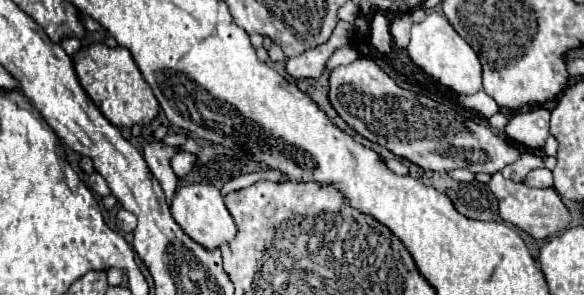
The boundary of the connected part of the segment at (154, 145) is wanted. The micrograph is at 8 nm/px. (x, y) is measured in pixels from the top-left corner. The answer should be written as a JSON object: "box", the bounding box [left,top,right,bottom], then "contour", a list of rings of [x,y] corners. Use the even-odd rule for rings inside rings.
{"box":[143,138,181,202],"contour":[[[151,138],[147,144],[145,144],[145,150],[143,150],[143,156],[145,156],[145,162],[149,166],[149,170],[153,172],[153,176],[159,180],[161,188],[165,190],[165,196],[167,196],[167,202],[171,202],[173,194],[175,194],[175,188],[177,188],[177,176],[171,168],[171,158],[181,152],[181,148],[175,148],[175,146],[167,146],[163,144],[161,140],[157,138]]]}

